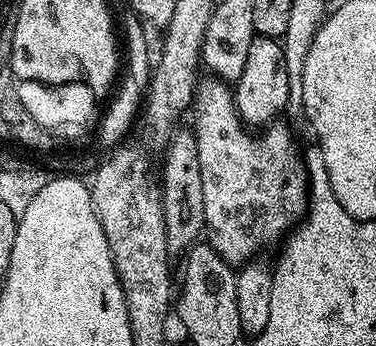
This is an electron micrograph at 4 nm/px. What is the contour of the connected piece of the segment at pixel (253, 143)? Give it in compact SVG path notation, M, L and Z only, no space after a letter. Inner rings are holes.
M206 77L198 83L192 115L193 111L192 130L204 184L205 238L225 263L251 262L265 247L281 244L305 216L310 184L305 162L300 161L300 147L298 151L289 122L275 121L258 134L247 130L238 116L234 91L221 79Z

